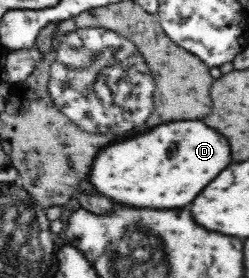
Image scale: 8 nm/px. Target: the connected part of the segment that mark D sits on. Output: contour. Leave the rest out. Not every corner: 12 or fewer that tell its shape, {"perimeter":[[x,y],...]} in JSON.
{"perimeter":[[204,122],[104,146],[90,184],[120,204],[190,204],[228,164]]}

